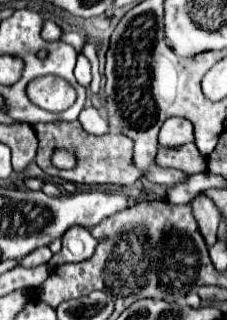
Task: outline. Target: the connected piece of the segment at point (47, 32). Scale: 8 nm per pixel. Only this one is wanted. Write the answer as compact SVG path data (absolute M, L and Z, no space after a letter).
M47 20L43 23L41 30L41 36L43 36L43 40L47 40L47 42L59 40L59 38L61 38L61 34L63 34L63 30L61 30L61 28L59 28L55 22Z

